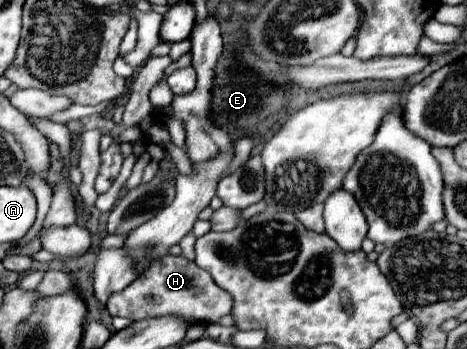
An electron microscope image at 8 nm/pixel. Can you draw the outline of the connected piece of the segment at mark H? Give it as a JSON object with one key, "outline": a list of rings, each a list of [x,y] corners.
{"outline":[[[164,256],[156,260],[148,272],[128,284],[122,292],[110,296],[106,304],[110,316],[122,316],[130,320],[144,320],[146,316],[180,316],[190,322],[218,322],[232,310],[232,296],[220,290],[212,276],[186,260],[184,256]]]}

